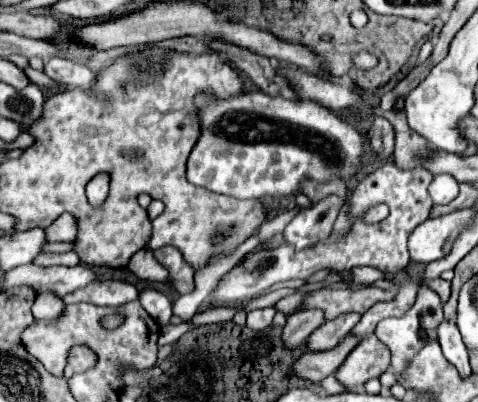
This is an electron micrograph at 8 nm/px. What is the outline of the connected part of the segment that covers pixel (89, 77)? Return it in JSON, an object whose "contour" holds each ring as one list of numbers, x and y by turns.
{"contour":[[52,58,44,62,44,74,52,80,56,80,58,84,68,84,70,88,84,88,90,92,96,74,84,66,84,64,76,64,72,60,64,60,64,58]]}

